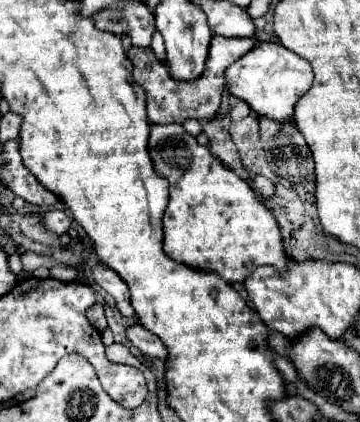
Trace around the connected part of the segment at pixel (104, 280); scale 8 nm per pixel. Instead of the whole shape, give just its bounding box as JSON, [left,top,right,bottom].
[93,266,135,318]

